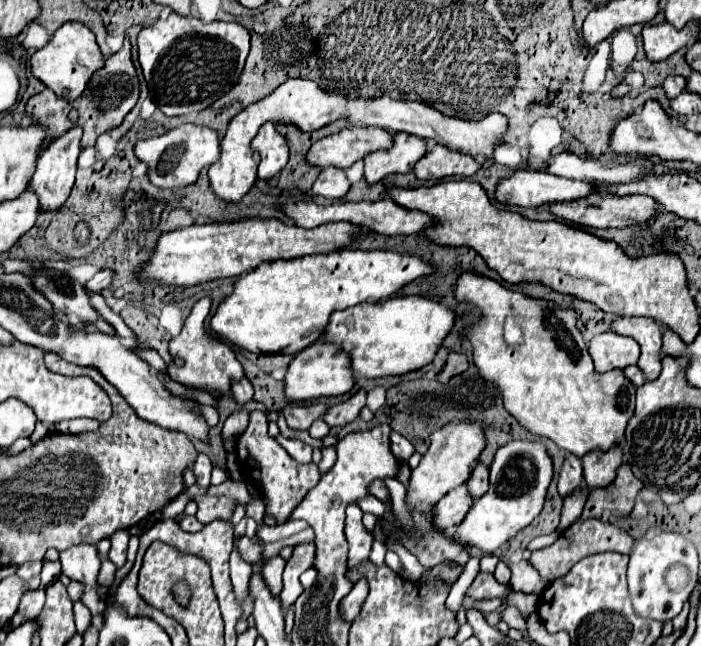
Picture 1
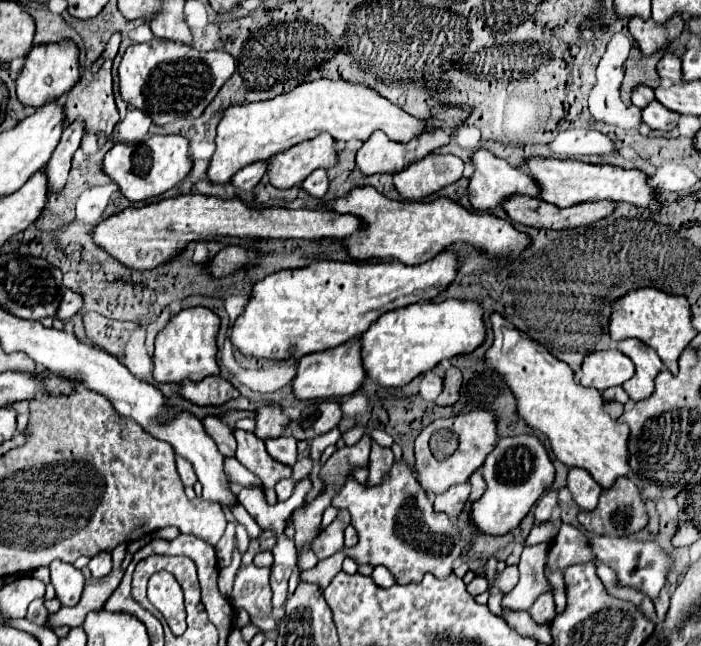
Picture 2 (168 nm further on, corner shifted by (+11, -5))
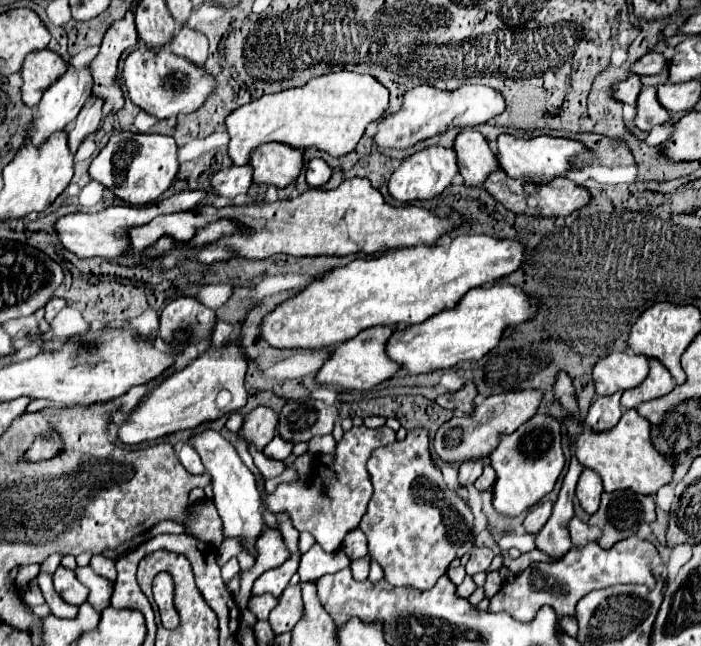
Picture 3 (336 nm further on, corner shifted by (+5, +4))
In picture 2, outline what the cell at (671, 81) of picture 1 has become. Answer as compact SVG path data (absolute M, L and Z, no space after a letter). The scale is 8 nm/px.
M637 86L631 94L631 102L637 106L637 108L645 108L647 104L651 104L655 100L655 90L649 88L649 86Z

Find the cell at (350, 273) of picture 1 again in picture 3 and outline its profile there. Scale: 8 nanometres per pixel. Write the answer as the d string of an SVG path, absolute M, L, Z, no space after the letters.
M459 235L449 245L415 245L387 251L375 259L355 259L347 267L323 273L321 279L313 281L297 297L281 303L263 319L261 335L269 345L281 349L319 349L349 341L375 325L417 325L441 311L455 309L469 289L483 287L517 271L523 265L523 253L525 245L519 241L489 235Z

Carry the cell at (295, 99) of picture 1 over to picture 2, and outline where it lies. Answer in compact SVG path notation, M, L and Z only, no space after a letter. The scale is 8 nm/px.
M313 80L299 84L291 92L283 92L265 102L251 102L245 106L229 106L217 126L217 150L209 162L207 178L211 184L229 184L235 172L257 160L269 160L271 156L323 132L329 132L335 140L367 140L375 130L385 132L395 142L409 142L427 130L425 120L403 112L375 90L351 82Z

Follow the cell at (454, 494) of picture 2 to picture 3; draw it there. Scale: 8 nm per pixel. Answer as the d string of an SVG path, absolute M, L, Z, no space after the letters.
M471 459L471 461L461 463L461 467L459 467L459 483L465 485L465 487L473 485L475 479L481 475L483 467L485 467L485 459Z

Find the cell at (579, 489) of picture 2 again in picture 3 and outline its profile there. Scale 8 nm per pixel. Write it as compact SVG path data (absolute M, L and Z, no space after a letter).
M585 469L583 475L579 477L579 483L577 483L577 499L583 507L583 511L587 515L593 515L597 509L599 509L599 497L603 493L603 485L601 485L601 477L591 471L591 469Z

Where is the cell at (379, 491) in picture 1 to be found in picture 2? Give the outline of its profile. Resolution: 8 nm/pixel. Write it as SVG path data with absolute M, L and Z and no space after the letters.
M405 460L395 462L389 478L385 478L379 486L361 486L355 478L347 480L345 488L341 488L341 492L333 498L333 506L351 512L351 524L359 532L359 544L341 550L331 558L319 560L315 568L305 570L303 580L325 588L341 570L345 556L353 556L359 564L367 562L373 566L387 566L397 584L417 582L427 572L435 574L437 578L447 578L453 572L453 562L461 554L459 530L449 522L447 516L437 516L433 512L433 502L429 500L427 492L421 490Z

